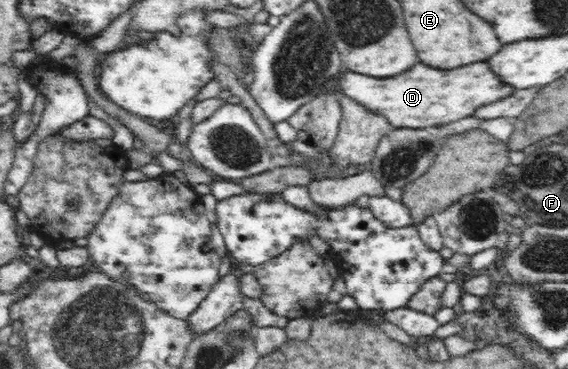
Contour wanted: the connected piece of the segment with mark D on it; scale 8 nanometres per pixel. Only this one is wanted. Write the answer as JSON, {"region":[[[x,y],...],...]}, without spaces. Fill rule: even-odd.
{"region":[[[486,62],[468,64],[456,70],[438,70],[426,64],[414,66],[406,74],[398,74],[398,78],[366,78],[364,74],[346,72],[340,82],[342,93],[350,98],[358,98],[357,102],[370,106],[370,111],[386,114],[393,127],[424,129],[429,126],[440,127],[456,120],[470,116],[476,108],[484,104],[492,104],[502,100],[514,92],[512,86],[502,84],[488,68]]]}

